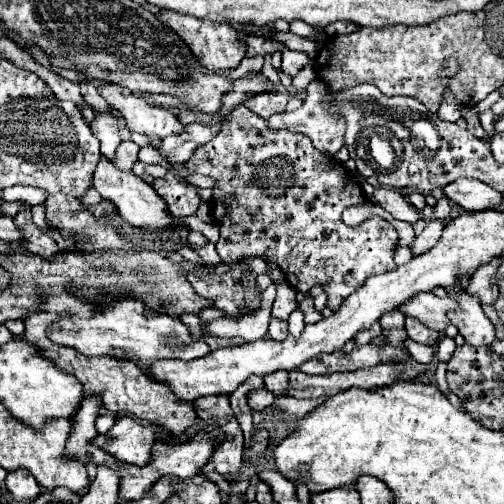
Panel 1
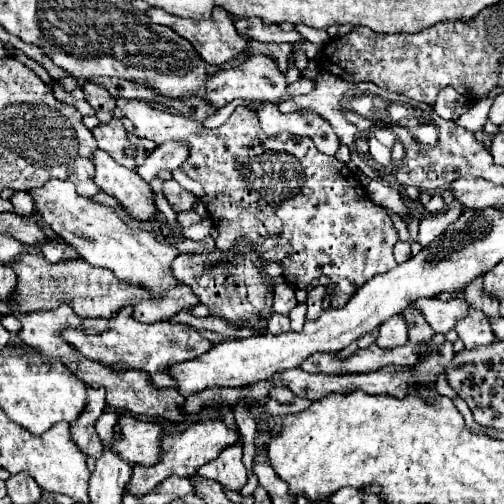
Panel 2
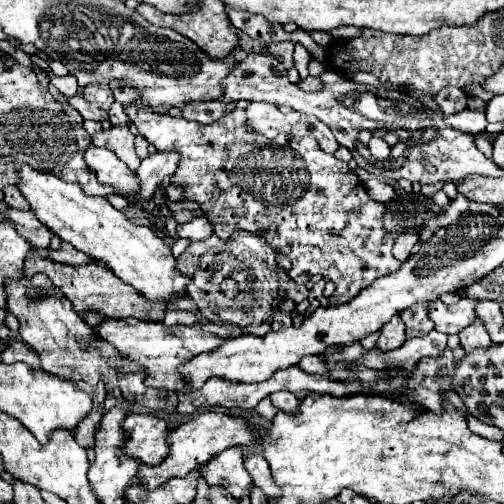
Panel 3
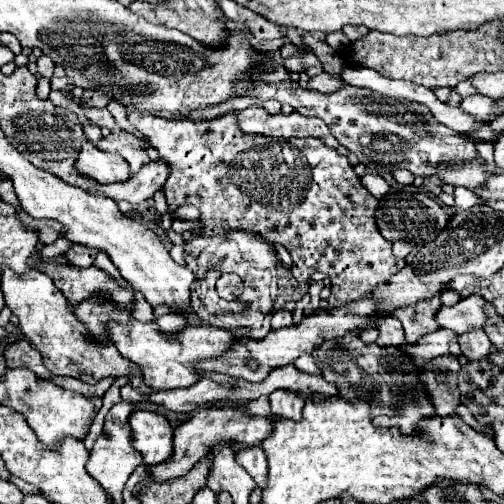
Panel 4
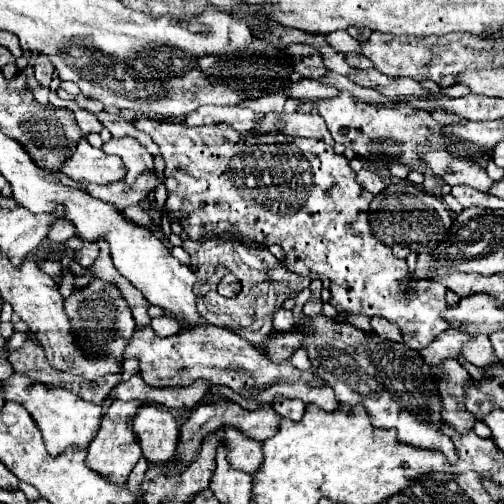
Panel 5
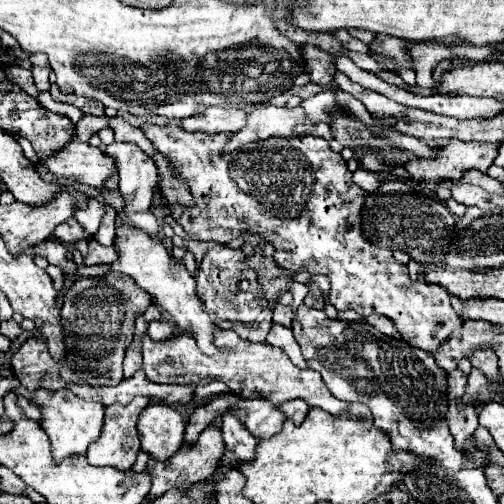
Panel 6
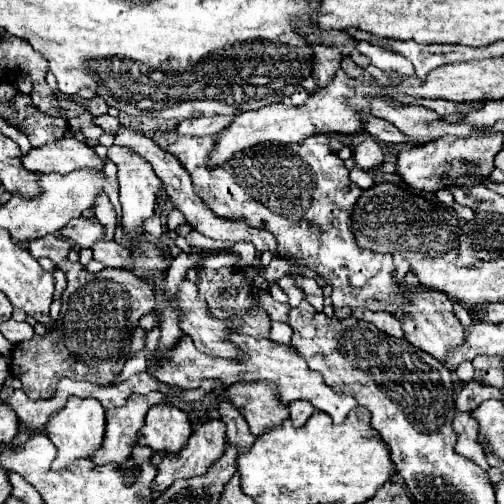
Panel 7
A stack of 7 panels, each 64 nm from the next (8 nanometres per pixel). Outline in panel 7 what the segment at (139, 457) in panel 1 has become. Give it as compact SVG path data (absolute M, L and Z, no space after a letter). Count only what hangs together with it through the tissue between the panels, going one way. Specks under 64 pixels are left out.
M154 404L140 428L138 444L152 448L156 454L176 454L184 448L190 434L192 426L182 410L170 404Z

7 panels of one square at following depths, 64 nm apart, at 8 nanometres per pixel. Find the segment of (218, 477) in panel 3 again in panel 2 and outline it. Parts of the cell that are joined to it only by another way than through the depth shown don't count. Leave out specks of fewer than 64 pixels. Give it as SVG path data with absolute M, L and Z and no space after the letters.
M232 444L232 448L224 448L224 452L220 452L220 456L210 464L204 464L198 474L216 480L230 490L242 490L248 478L242 464L242 444Z

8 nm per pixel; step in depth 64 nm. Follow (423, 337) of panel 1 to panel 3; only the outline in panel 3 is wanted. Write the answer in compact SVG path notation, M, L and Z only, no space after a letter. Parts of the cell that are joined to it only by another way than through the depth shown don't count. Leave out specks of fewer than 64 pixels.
M416 304L416 306L408 308L406 312L400 314L400 318L406 324L406 338L426 336L434 328L434 322L428 318L428 312L426 312L424 304Z

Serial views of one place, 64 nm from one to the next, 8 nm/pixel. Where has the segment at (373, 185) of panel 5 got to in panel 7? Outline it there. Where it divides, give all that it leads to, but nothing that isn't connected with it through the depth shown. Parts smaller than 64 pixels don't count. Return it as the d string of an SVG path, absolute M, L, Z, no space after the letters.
M356 166L352 172L350 172L350 180L352 180L354 184L358 184L362 190L368 190L368 188L372 188L372 184L374 184L372 176L370 176L366 170L358 168L358 166Z

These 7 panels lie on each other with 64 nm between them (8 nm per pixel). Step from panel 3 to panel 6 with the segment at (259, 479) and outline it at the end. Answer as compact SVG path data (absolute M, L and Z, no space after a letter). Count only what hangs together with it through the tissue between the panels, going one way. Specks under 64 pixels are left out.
M226 414L222 418L222 436L226 446L224 460L228 464L234 464L236 468L240 468L242 464L248 464L254 460L258 440L232 414Z

